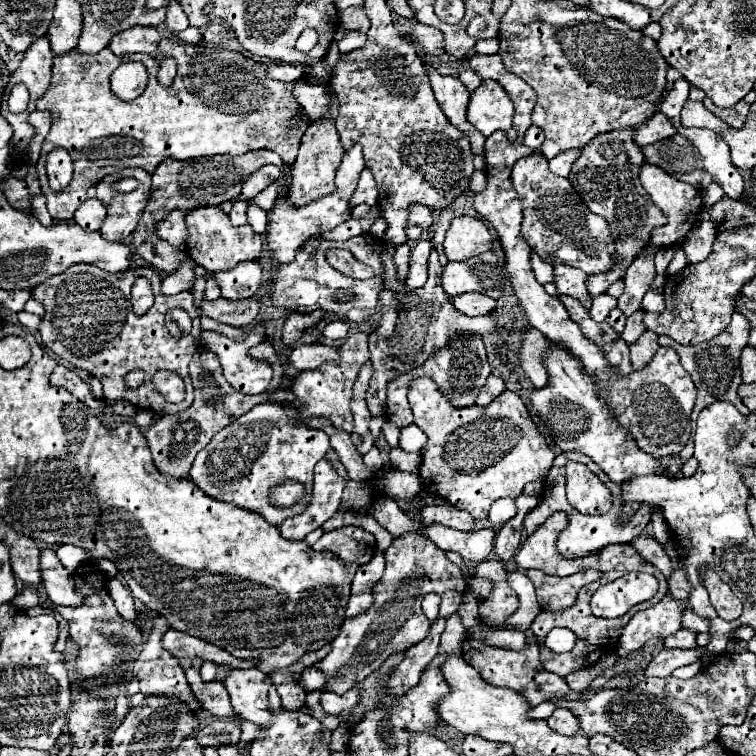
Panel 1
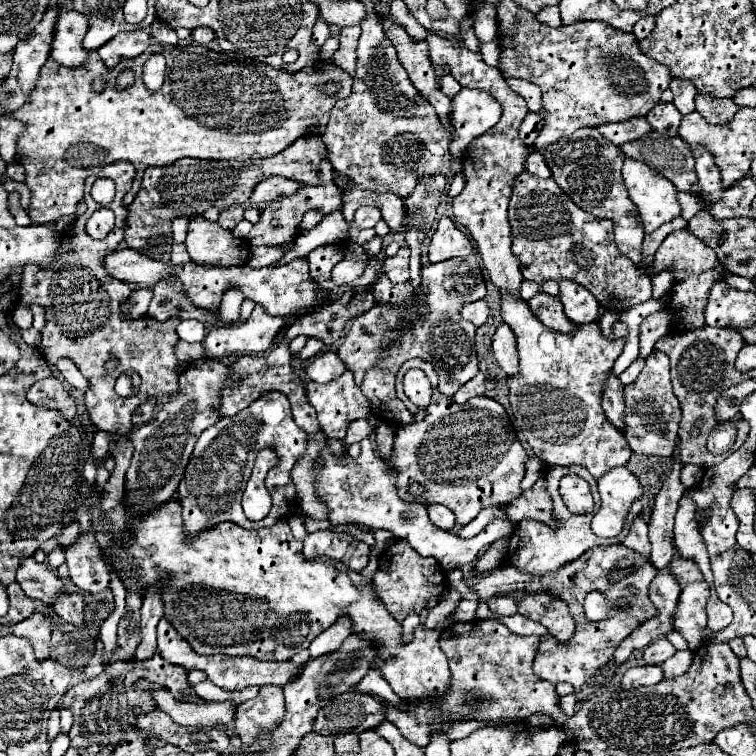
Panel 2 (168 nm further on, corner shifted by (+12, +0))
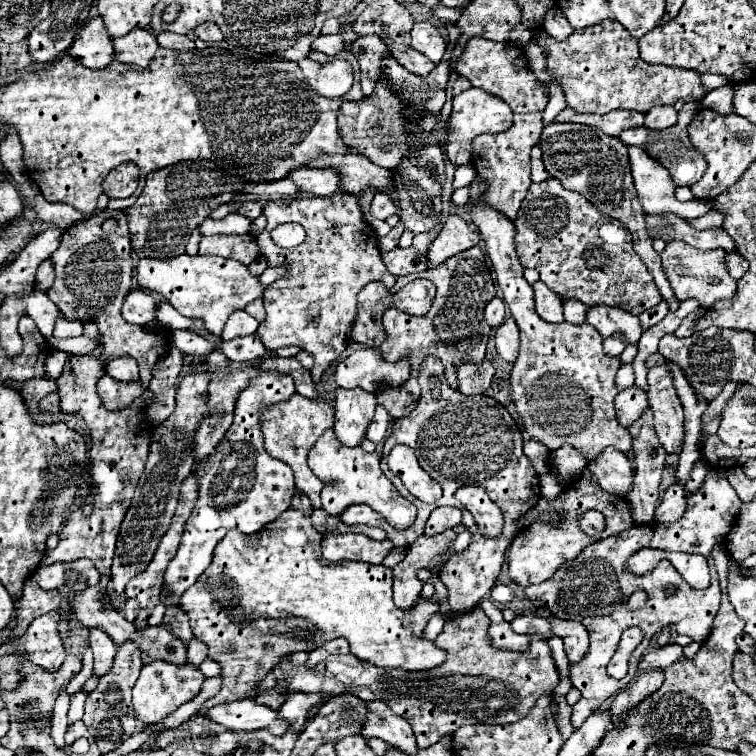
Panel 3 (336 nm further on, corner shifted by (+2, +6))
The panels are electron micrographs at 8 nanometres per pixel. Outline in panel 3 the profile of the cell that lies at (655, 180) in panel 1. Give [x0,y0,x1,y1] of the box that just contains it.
[630,146,710,218]

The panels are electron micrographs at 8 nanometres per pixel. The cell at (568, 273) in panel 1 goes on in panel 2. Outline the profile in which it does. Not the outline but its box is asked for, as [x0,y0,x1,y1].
[560,280,600,324]

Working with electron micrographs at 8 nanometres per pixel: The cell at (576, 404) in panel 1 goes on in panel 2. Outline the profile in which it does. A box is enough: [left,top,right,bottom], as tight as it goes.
[500,290,630,478]

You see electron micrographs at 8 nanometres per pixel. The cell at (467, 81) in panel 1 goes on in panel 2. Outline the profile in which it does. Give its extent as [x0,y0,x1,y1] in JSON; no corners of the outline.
[440,74,462,98]

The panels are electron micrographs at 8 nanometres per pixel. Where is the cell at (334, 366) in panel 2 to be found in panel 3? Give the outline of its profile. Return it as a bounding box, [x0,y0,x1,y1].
[334,348,410,392]

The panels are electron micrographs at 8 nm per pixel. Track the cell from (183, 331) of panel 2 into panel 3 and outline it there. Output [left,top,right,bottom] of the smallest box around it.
[156,302,196,330]

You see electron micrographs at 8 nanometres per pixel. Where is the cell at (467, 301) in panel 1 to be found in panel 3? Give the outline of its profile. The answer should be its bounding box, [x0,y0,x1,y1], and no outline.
[484,296,506,326]

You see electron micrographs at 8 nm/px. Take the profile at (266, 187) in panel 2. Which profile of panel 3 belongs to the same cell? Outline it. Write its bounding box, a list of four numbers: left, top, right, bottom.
[288,168,338,196]

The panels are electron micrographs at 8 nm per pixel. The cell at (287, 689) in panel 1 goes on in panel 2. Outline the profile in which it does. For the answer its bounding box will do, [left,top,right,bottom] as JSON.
[236,686,284,748]

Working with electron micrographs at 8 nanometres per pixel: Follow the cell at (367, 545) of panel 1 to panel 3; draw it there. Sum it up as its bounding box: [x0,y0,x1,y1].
[322,534,394,564]

